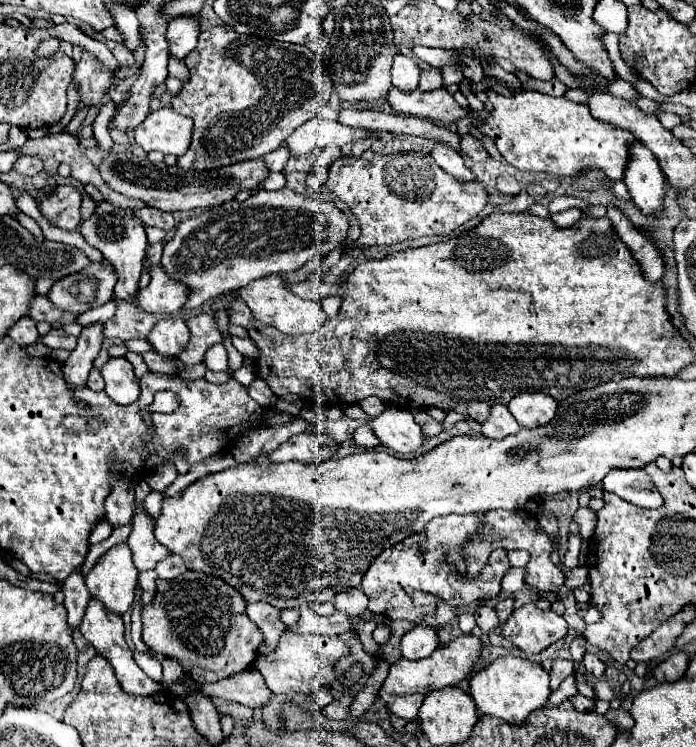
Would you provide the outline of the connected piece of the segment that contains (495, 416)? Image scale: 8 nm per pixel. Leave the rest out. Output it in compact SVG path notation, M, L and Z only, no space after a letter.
M494 404L490 408L488 420L480 424L480 430L482 430L482 436L488 436L488 438L506 438L508 434L516 434L520 430L520 424L510 414L508 406Z

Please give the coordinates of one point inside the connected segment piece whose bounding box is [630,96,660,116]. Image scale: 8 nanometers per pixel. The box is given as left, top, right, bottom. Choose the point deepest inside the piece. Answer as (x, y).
(648, 106)

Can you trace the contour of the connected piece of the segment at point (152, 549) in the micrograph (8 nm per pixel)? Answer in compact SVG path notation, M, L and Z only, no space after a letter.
M142 510L134 518L132 532L128 536L128 546L132 548L134 564L140 572L154 570L160 560L164 560L170 552L154 538L154 522L148 518L148 514Z

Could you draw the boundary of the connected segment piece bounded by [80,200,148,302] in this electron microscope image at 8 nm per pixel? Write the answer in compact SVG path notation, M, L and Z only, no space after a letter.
M102 200L96 206L94 214L80 224L80 234L84 236L84 240L90 246L100 250L104 254L104 258L116 268L118 284L114 288L114 294L120 300L130 302L130 296L138 288L138 280L140 280L140 274L142 274L142 260L144 260L144 252L146 252L146 246L148 246L148 240L144 238L144 226L138 220L134 220L132 216L128 216L126 210L116 208L110 202Z

